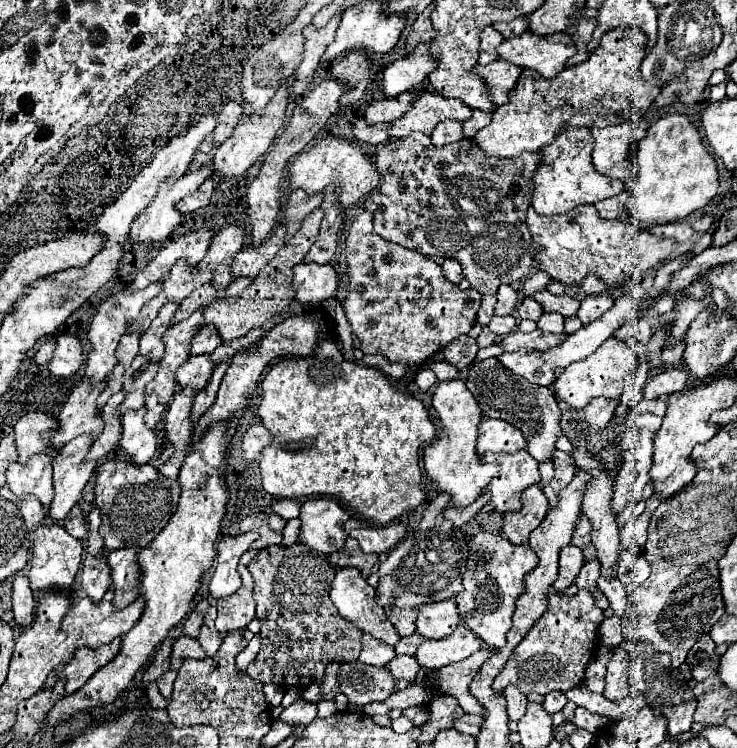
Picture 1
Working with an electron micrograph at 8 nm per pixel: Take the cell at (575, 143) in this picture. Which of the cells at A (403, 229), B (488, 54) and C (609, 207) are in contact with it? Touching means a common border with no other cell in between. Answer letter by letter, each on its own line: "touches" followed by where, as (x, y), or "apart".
A: touches (532, 178)
B: apart
C: touches (611, 196)

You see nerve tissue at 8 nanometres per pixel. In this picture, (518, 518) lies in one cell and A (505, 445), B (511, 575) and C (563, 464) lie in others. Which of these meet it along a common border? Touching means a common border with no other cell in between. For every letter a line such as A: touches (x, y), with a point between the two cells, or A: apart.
A: apart
B: touches (513, 542)
C: touches (546, 497)

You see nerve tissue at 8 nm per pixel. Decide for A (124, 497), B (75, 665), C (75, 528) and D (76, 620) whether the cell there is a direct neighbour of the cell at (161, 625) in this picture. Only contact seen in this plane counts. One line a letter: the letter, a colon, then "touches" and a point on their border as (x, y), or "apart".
A: touches (169, 518)
B: touches (97, 670)
C: apart
D: touches (139, 618)

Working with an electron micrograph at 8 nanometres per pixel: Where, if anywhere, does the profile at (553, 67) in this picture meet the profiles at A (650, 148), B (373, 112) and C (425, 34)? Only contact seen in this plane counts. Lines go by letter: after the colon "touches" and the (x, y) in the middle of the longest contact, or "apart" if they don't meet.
A: apart
B: apart
C: apart

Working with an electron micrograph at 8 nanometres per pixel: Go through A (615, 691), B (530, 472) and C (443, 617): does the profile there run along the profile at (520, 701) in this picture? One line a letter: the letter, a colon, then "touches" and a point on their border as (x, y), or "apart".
A: apart
B: apart
C: apart

